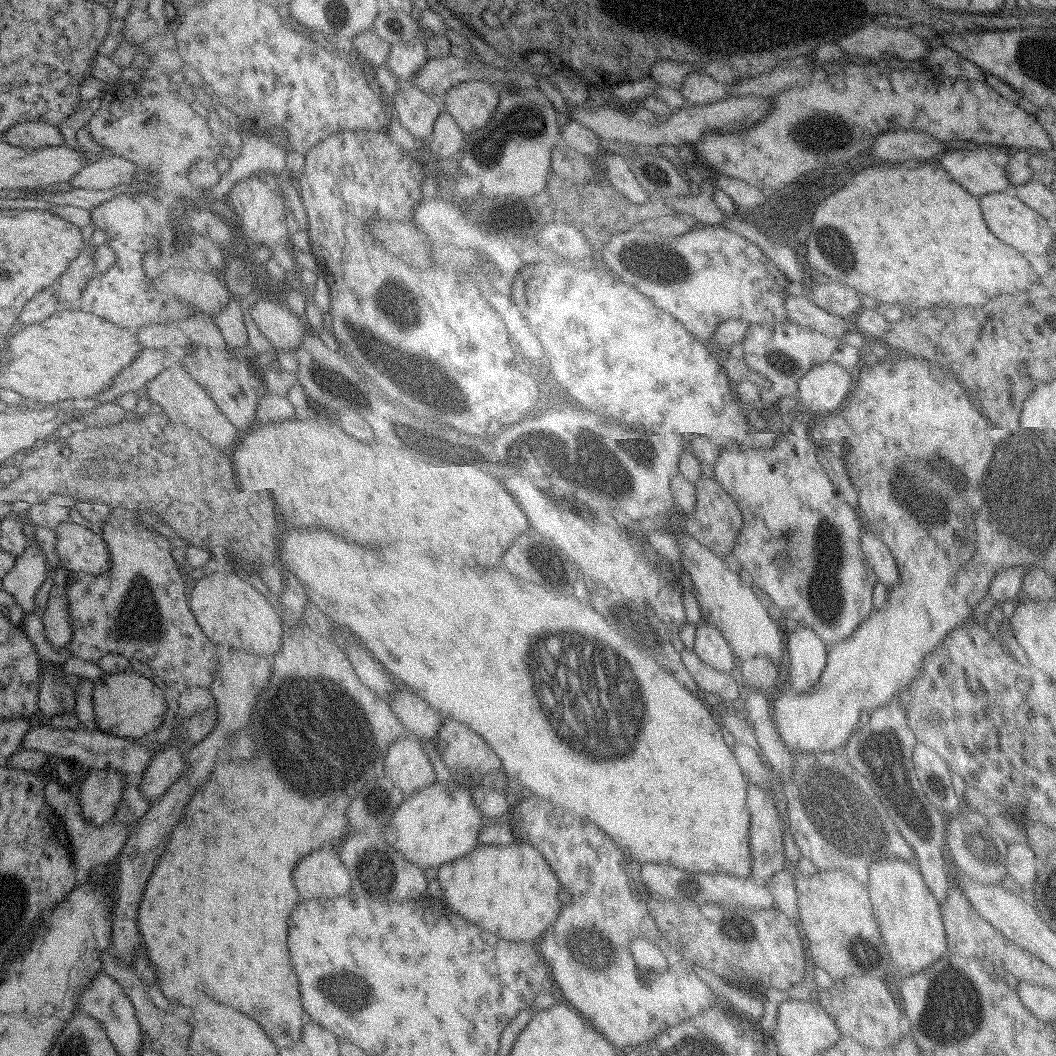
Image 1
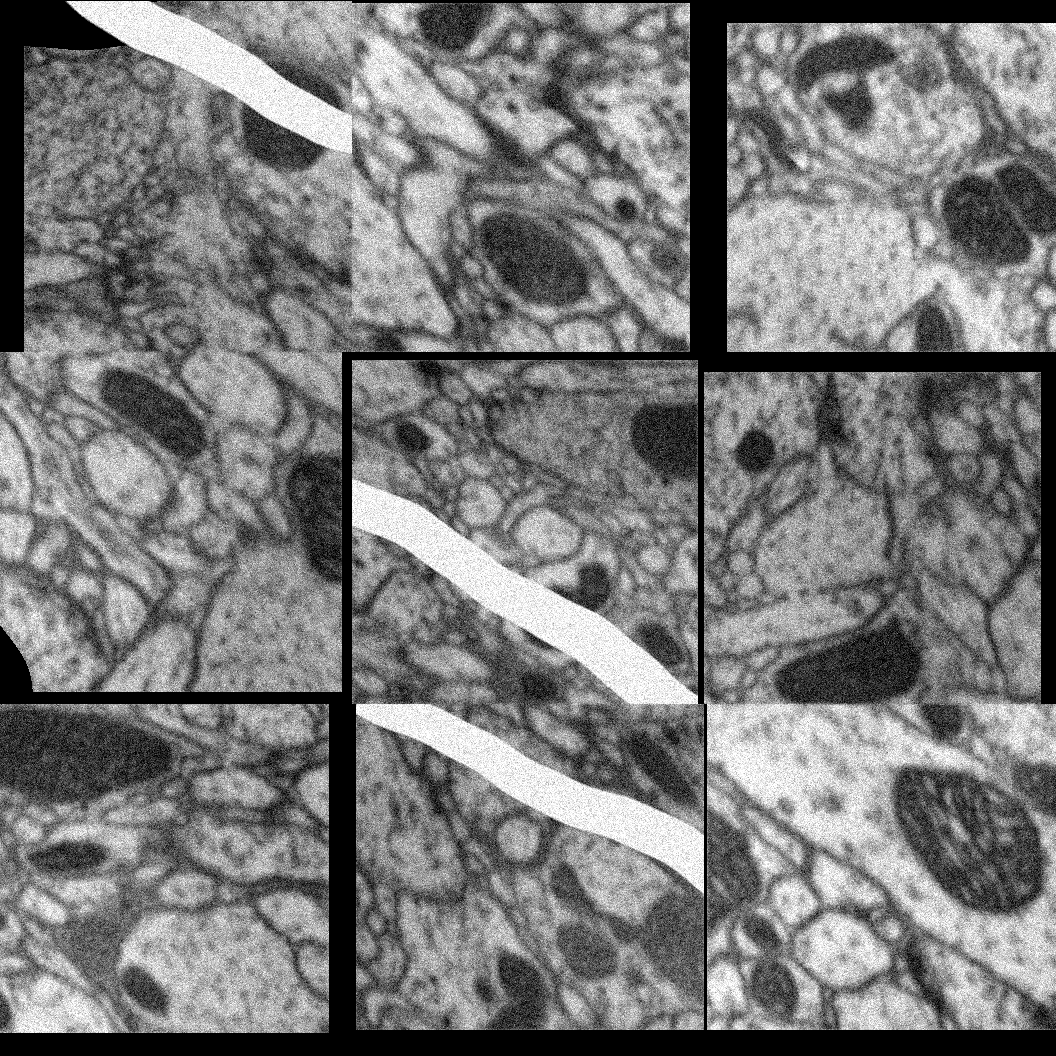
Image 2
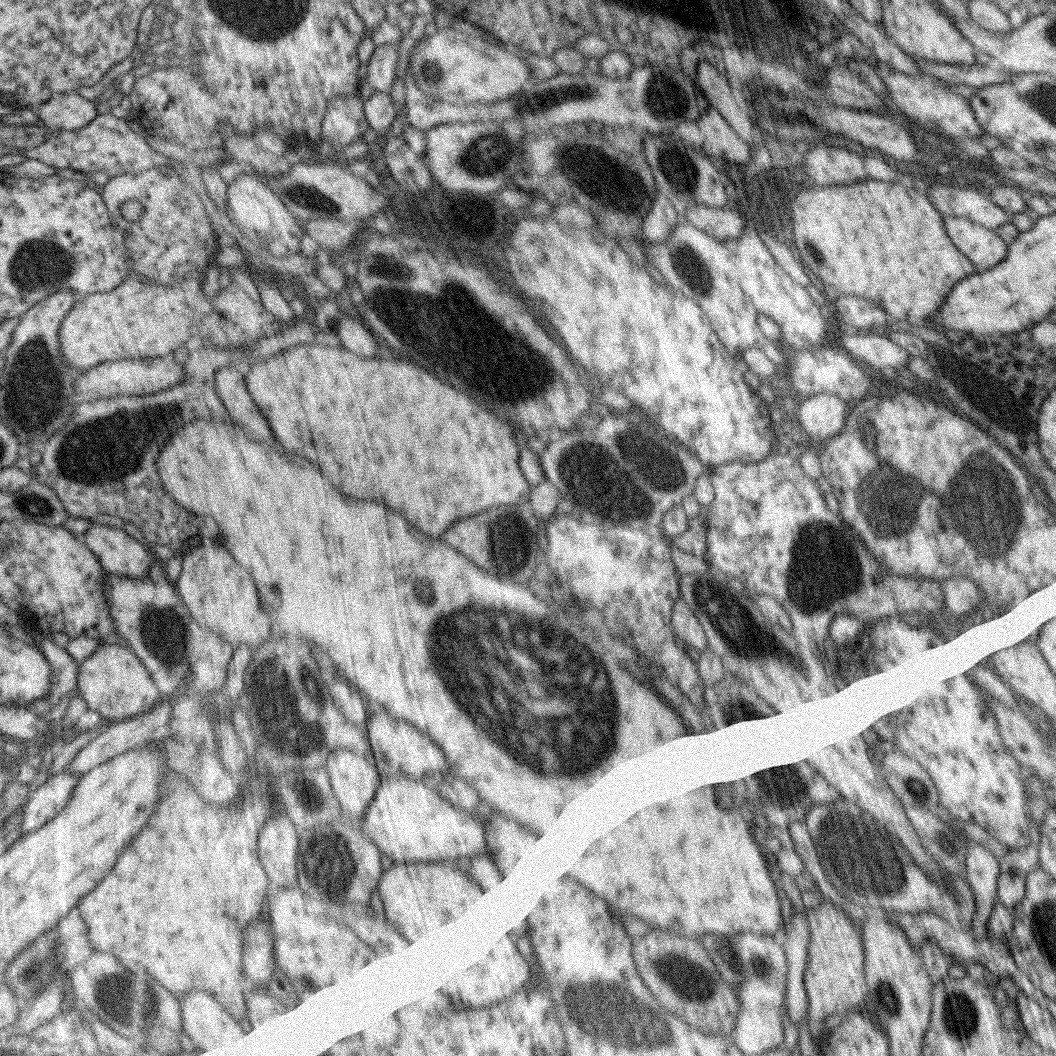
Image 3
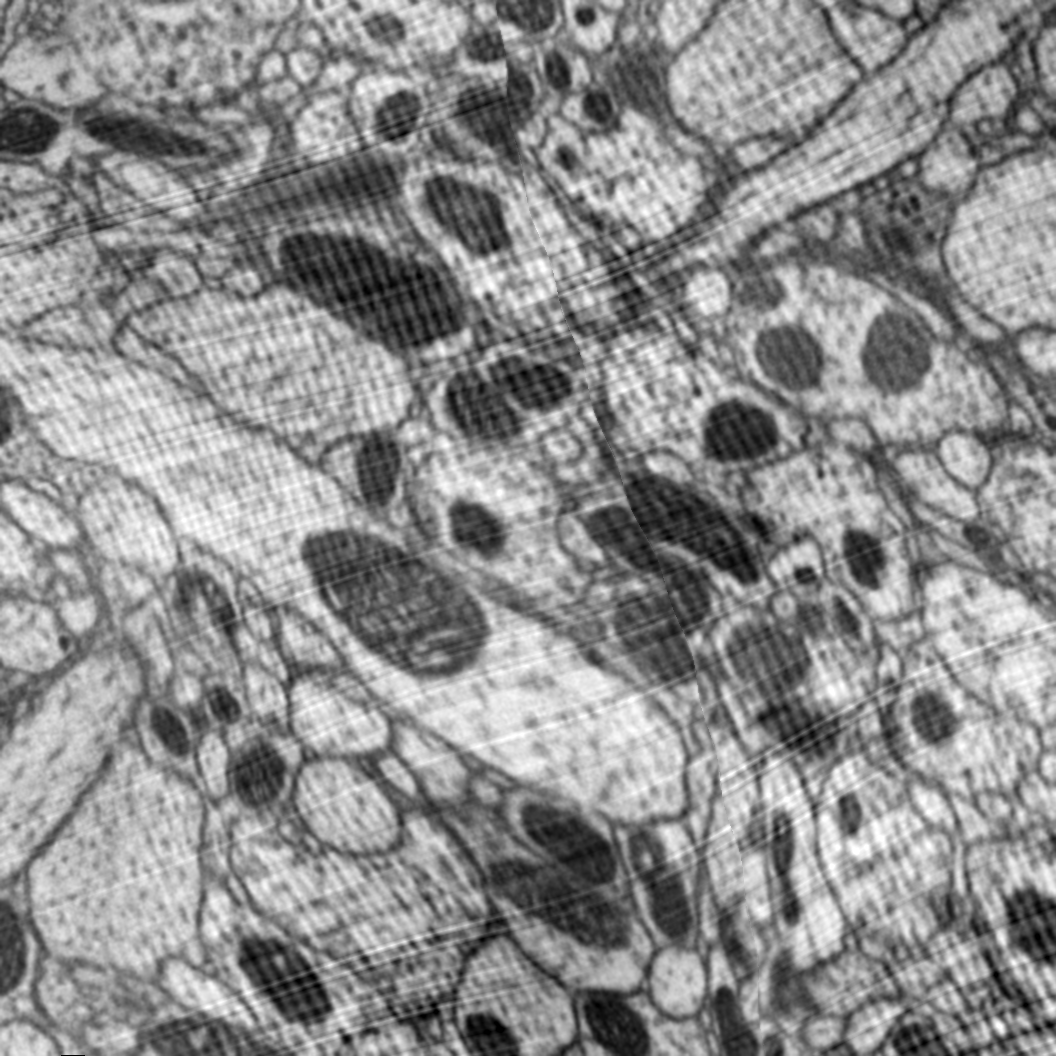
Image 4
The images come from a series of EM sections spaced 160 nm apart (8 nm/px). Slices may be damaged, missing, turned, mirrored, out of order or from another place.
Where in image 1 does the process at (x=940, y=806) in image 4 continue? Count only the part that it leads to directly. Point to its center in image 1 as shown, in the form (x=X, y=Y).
(x=1047, y=1006)

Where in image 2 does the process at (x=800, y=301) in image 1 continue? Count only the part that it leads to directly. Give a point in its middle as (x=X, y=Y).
(x=566, y=739)

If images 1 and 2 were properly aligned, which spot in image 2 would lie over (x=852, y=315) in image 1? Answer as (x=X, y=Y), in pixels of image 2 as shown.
(x=560, y=719)

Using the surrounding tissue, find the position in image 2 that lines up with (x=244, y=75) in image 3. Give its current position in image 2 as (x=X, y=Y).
(x=271, y=210)

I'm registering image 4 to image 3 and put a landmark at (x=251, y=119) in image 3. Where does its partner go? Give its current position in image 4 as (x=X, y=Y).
(x=152, y=80)

